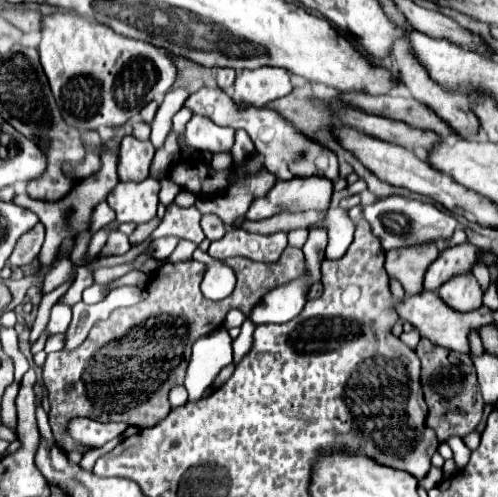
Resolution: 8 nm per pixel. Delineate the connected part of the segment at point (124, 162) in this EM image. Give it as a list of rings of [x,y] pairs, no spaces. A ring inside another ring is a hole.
[[[124,137],[120,149],[118,179],[124,183],[144,181],[149,177],[149,168],[154,154],[155,148],[150,141],[136,141],[134,137]]]

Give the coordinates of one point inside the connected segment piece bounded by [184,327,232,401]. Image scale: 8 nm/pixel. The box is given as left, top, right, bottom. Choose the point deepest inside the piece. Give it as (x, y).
(210, 354)

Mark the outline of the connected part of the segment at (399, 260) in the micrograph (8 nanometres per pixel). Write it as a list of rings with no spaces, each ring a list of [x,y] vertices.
[[[434,243],[390,249],[386,251],[386,271],[402,283],[406,293],[418,293],[422,289],[422,277],[436,257],[438,249]]]

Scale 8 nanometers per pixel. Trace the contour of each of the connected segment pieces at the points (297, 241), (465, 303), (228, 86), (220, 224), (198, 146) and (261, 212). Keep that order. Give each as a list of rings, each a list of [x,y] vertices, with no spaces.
[[[304,227],[292,229],[292,231],[288,233],[288,243],[290,243],[290,245],[296,245],[296,247],[302,247],[304,241],[306,241],[306,237],[308,237],[308,229],[304,229]]]
[[[472,273],[454,275],[438,289],[438,293],[456,311],[472,311],[482,305],[482,287]]]
[[[218,69],[218,83],[222,83],[222,91],[230,93],[234,87],[234,79],[236,79],[236,71],[234,69]]]
[[[202,215],[202,229],[210,241],[218,241],[226,235],[226,225],[218,215]]]
[[[194,115],[186,125],[184,137],[178,141],[182,147],[196,151],[230,151],[234,141],[234,129],[220,127],[204,115]]]
[[[304,177],[290,181],[276,181],[276,185],[260,199],[254,199],[246,217],[260,221],[278,215],[282,209],[288,213],[308,209],[328,209],[332,199],[332,181],[324,177]]]

